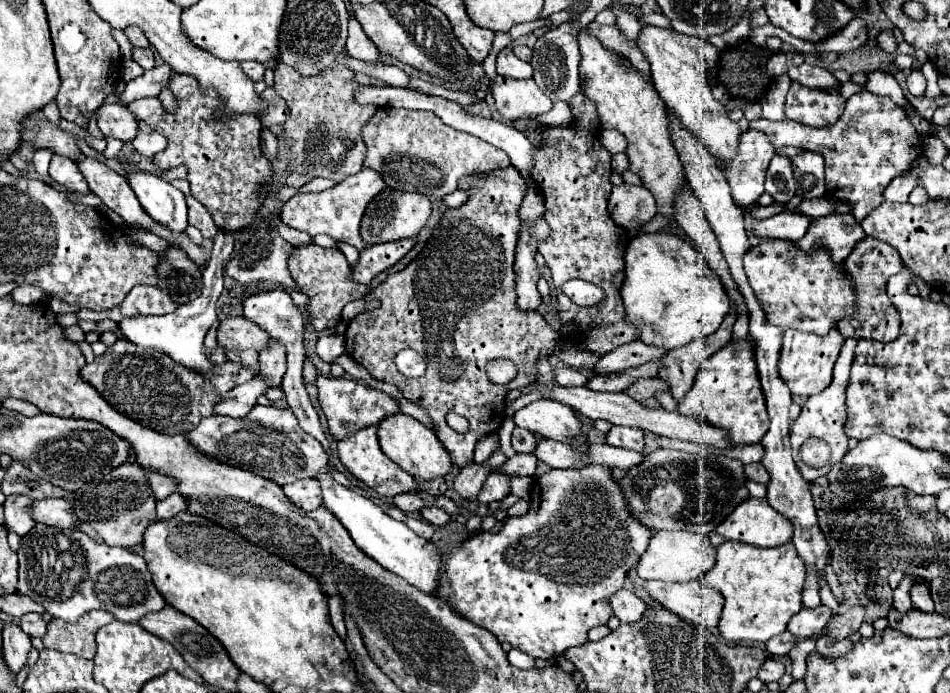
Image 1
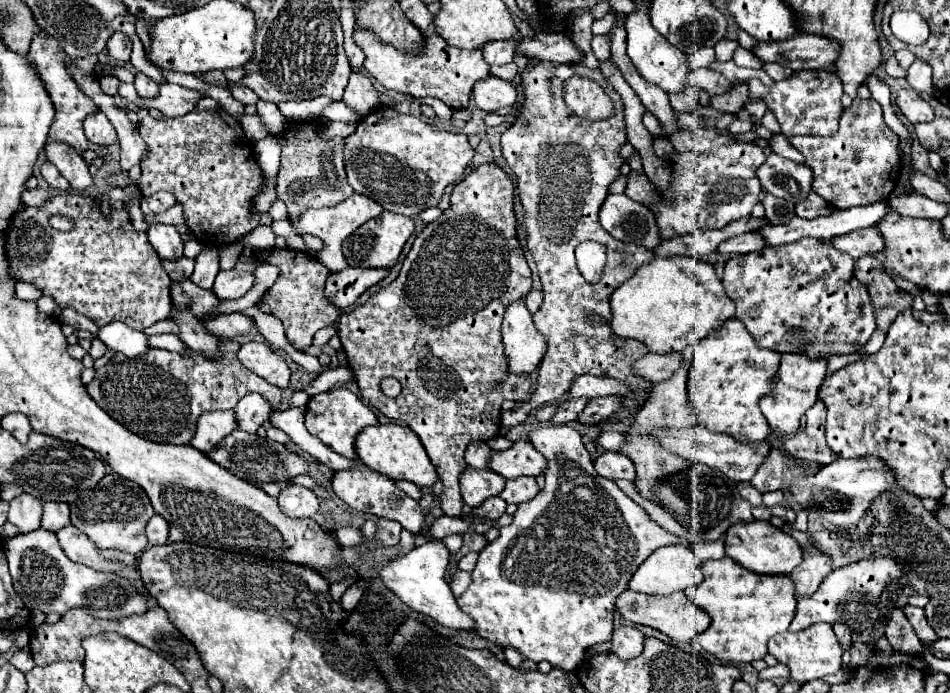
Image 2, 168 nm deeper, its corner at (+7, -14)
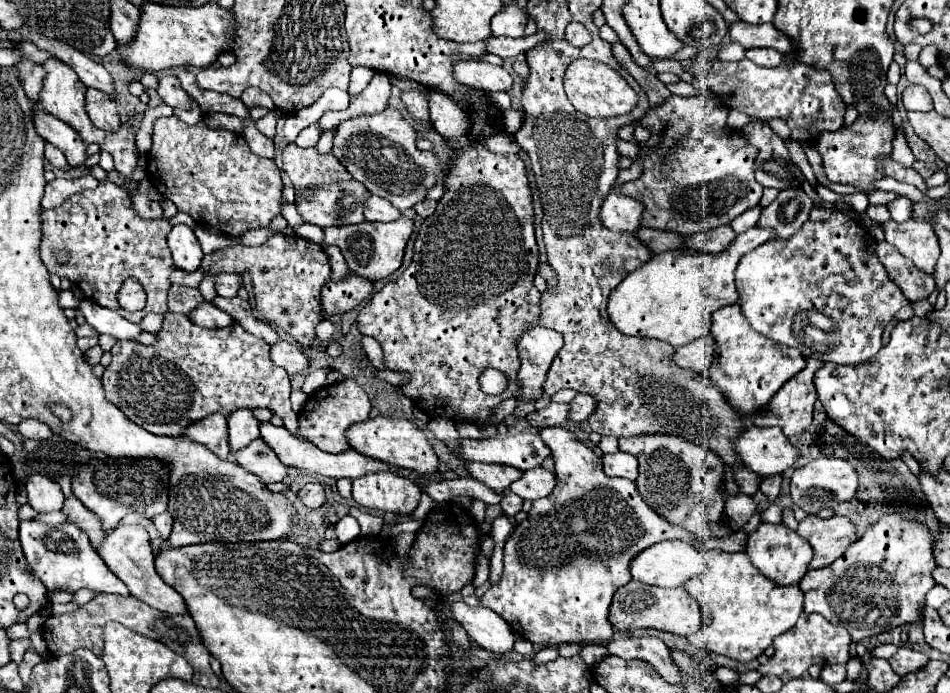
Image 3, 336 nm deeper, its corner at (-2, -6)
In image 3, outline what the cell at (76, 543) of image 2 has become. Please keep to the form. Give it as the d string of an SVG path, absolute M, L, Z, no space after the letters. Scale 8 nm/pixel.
M119 525L115 531L109 531L103 545L97 549L97 553L103 557L107 567L123 579L123 583L129 587L129 593L141 601L145 601L149 607L165 611L169 615L185 615L189 613L185 607L185 601L181 595L167 585L155 571L155 553L151 547L149 533L143 525Z

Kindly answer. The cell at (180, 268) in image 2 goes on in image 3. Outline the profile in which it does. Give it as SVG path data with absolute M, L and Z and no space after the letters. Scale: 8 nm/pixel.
M271 235L261 247L227 247L227 251L217 251L203 259L203 267L195 273L185 273L175 269L171 273L173 285L199 287L205 269L211 273L249 273L253 283L253 293L257 301L257 311L269 323L275 323L285 333L295 337L301 345L309 347L315 341L315 325L323 319L319 313L319 293L331 275L327 253L321 245L301 239L297 235Z

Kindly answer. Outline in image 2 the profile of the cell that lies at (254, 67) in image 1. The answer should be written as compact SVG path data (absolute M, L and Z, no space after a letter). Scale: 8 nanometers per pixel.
M232 87L230 89L230 93L234 95L234 99L238 99L242 105L248 105L248 103L256 103L258 101L258 95L252 91L252 89L248 89L248 87Z

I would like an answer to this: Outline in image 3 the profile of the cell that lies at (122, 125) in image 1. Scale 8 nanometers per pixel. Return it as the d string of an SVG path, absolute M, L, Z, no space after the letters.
M89 87L85 93L85 109L91 123L103 131L117 131L121 127L115 101L99 89Z

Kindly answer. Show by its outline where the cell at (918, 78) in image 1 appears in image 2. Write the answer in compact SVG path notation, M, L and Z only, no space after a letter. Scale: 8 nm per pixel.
M902 89L902 91L898 91L896 105L900 107L902 115L910 123L926 123L926 121L934 119L934 111L930 109L930 105L914 89Z

